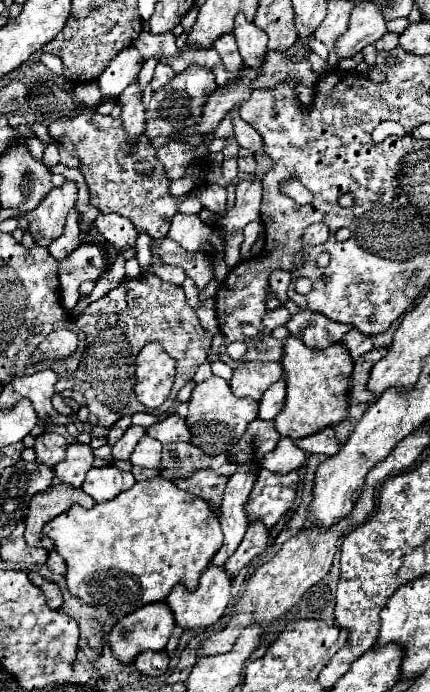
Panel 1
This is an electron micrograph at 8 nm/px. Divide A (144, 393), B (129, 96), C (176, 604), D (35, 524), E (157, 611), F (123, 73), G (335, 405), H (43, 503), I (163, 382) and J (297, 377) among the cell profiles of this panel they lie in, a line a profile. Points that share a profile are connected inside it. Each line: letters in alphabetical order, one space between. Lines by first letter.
A I
B
C
D H
E
F
G J

